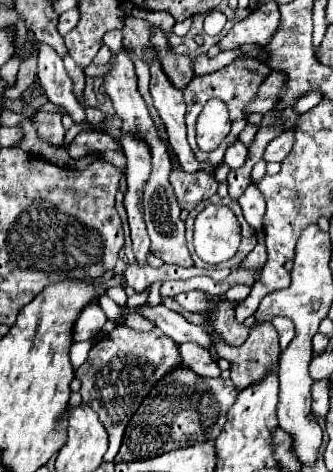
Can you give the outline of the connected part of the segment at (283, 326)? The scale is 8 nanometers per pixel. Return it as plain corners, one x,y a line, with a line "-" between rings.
275,317
271,323
273,323
273,327
275,327
275,329
277,329
277,333
279,333
281,351
283,351
283,349
287,349
287,345
289,345
289,343
291,343
291,339
295,337
295,329
293,329
291,321
287,321
287,319
283,319
283,317

